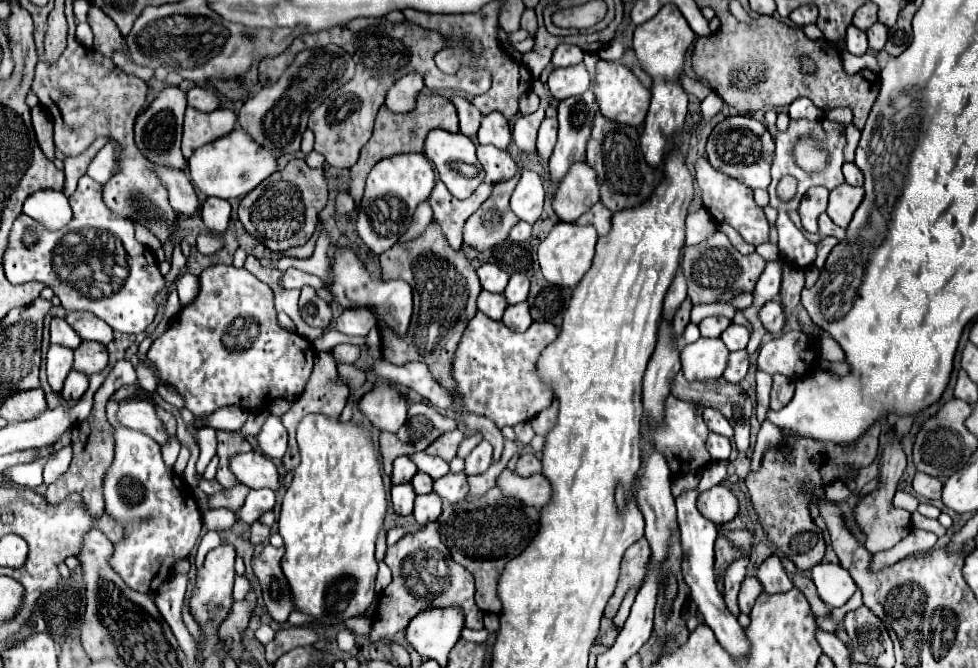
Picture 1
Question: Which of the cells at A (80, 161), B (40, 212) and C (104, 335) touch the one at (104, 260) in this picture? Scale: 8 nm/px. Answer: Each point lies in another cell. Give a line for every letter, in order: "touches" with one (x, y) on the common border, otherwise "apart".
A: touches (76, 185)
B: touches (46, 226)
C: touches (96, 316)

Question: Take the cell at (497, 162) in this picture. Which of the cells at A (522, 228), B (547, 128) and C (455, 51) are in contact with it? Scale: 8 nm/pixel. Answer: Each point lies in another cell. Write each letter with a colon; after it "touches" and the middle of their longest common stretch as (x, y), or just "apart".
A: apart
B: apart
C: apart

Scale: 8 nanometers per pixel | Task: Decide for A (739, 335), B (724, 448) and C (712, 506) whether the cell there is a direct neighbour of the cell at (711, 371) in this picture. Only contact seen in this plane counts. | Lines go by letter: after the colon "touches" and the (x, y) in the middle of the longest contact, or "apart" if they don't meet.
A: touches (724, 344)
B: apart
C: apart

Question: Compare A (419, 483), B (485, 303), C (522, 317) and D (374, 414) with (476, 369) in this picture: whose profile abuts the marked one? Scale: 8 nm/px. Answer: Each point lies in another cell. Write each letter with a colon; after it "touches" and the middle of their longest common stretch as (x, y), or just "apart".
A: apart
B: touches (489, 316)
C: touches (515, 330)
D: touches (384, 379)

